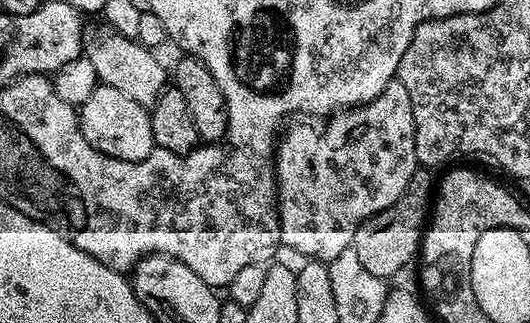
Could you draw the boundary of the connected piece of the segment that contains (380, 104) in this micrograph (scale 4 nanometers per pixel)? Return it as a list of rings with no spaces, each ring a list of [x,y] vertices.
[[[397,78],[370,103],[345,108],[327,117],[325,124],[328,125],[321,132],[315,132],[308,124],[290,124],[279,137],[274,157],[280,243],[285,249],[293,248],[304,256],[300,258],[331,262],[342,250],[352,246],[354,234],[362,222],[398,202],[402,190],[406,190],[406,182],[416,173],[416,131],[410,94],[406,94],[406,86]]]

